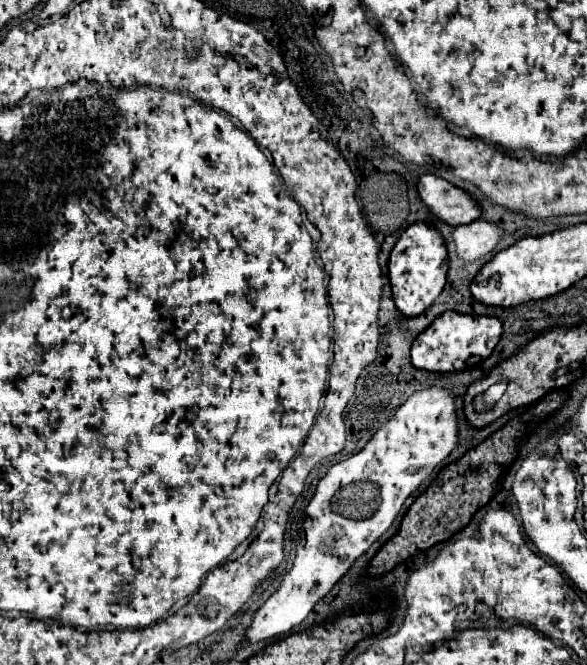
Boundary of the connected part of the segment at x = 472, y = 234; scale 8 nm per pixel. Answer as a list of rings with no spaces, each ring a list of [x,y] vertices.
[[[479,218],[471,224],[457,226],[453,238],[455,238],[457,254],[463,260],[473,262],[481,256],[487,256],[499,244],[499,240],[503,238],[503,228],[495,222],[487,222]]]

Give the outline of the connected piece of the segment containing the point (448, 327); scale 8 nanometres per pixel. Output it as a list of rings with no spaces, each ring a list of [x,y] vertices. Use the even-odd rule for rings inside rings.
[[[445,312],[435,322],[419,334],[413,342],[411,358],[413,366],[419,370],[433,370],[433,372],[451,372],[463,370],[471,364],[479,364],[481,360],[489,358],[495,350],[503,332],[503,324],[495,316],[477,316],[477,314],[459,314],[459,312]]]

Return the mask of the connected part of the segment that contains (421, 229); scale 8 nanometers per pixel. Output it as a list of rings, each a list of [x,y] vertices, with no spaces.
[[[413,222],[395,244],[391,258],[389,258],[389,278],[393,288],[393,300],[405,316],[419,316],[425,312],[433,300],[441,294],[445,282],[447,282],[447,248],[445,240],[439,234],[437,228],[433,228],[429,222]]]

